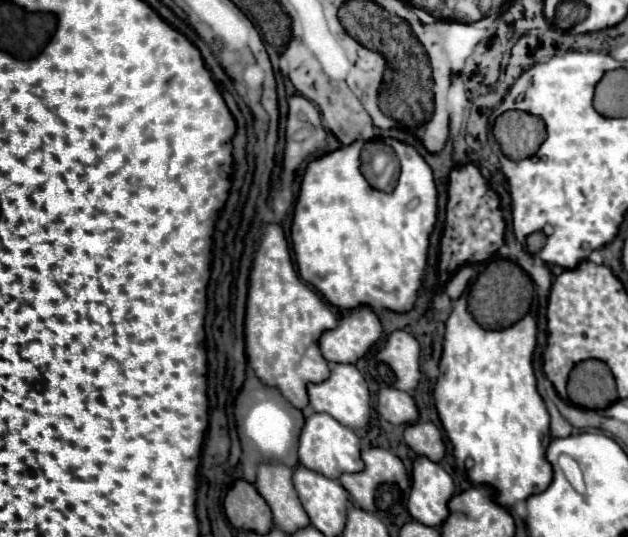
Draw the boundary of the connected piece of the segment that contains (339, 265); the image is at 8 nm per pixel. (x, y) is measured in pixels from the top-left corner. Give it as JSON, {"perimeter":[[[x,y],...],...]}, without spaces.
{"perimeter":[[[388,139],[388,143],[398,153],[402,165],[398,187],[392,193],[372,189],[362,177],[360,141],[312,161],[300,185],[300,195],[296,201],[292,221],[292,245],[296,253],[298,271],[300,277],[306,283],[314,285],[328,303],[340,309],[370,307],[406,313],[414,307],[418,289],[422,285],[422,275],[426,271],[428,261],[430,233],[434,229],[438,215],[438,191],[432,169],[414,147],[400,143],[396,139]]]}

